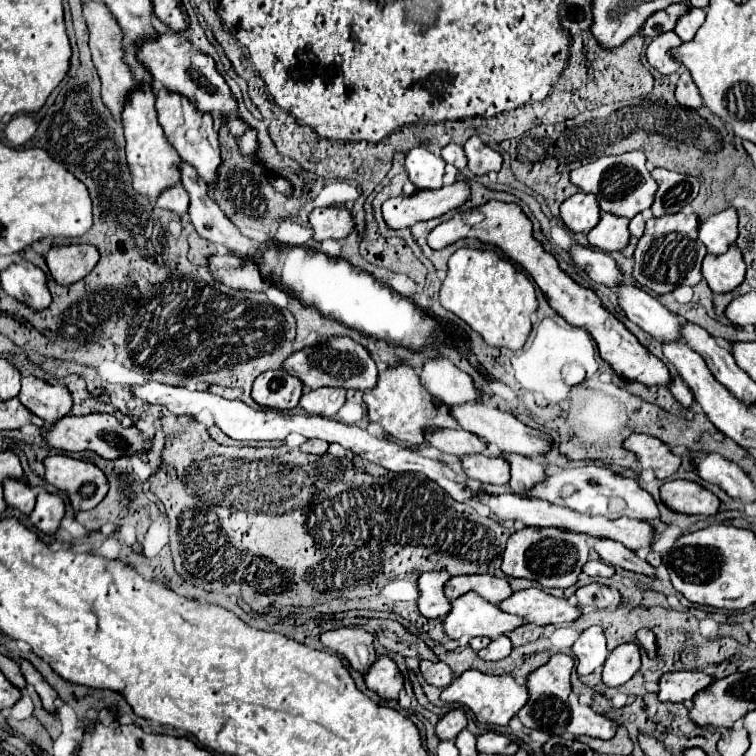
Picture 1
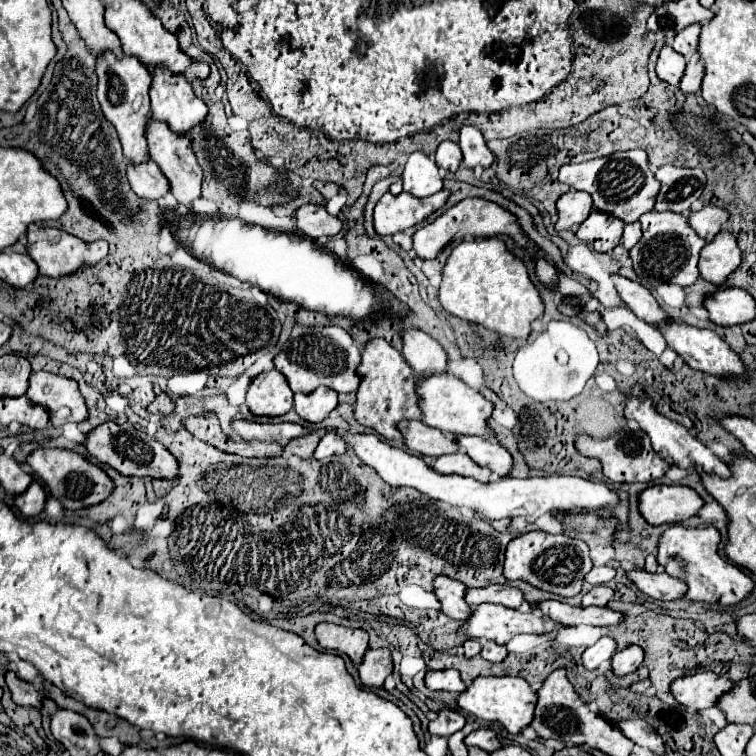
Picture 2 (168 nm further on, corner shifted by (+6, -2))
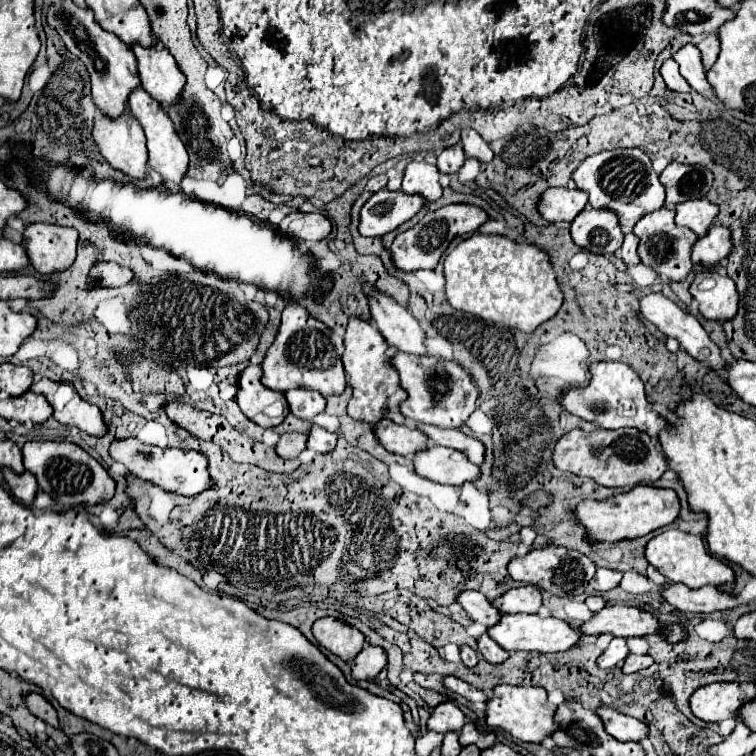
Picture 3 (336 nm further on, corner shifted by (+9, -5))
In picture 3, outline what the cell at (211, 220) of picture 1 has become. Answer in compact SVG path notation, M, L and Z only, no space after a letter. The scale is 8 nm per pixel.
M144 88L130 92L128 108L144 128L144 134L146 134L146 140L148 140L148 164L150 164L150 168L160 172L168 184L178 186L182 176L188 170L188 154L186 154L186 146L182 144L182 140L178 138L178 134L174 130L172 120L168 118L168 114L160 108L160 104Z

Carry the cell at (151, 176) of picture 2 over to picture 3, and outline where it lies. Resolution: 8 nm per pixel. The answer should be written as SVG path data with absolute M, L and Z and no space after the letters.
M98 110L96 118L94 118L92 138L98 144L98 150L102 152L102 156L106 158L106 162L110 166L114 166L116 170L120 170L132 178L144 178L146 176L146 170L148 170L146 138L144 138L144 132L142 132L142 126L138 124L138 120L134 120L134 116L130 116L130 110L126 110L120 118L110 118Z

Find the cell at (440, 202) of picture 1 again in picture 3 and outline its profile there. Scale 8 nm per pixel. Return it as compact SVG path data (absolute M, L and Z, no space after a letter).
M388 188L378 190L360 210L360 234L362 236L384 236L396 230L400 224L410 220L424 206L424 198L414 194L392 192Z

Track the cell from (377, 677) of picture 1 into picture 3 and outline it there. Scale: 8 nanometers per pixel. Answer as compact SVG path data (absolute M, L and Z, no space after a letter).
M364 644L352 660L352 676L356 680L374 680L382 668L386 668L386 652L380 646Z

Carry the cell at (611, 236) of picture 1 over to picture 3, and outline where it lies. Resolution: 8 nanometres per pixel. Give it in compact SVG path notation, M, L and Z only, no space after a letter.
M584 208L570 226L572 238L592 254L614 254L624 240L618 216L606 208Z

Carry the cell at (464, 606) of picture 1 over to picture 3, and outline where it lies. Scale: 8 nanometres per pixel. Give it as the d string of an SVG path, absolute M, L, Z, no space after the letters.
M502 614L502 620L488 628L488 634L504 650L536 650L536 652L566 652L578 644L580 632L574 630L566 620L560 618L542 618L538 614Z

